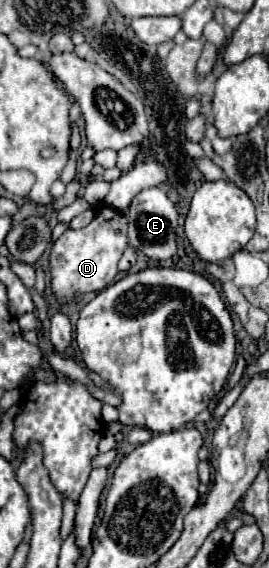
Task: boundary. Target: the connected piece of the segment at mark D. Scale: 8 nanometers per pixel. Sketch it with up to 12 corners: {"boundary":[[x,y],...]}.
{"boundary":[[100,204],[49,256],[61,305],[100,292],[118,274],[128,216]]}

